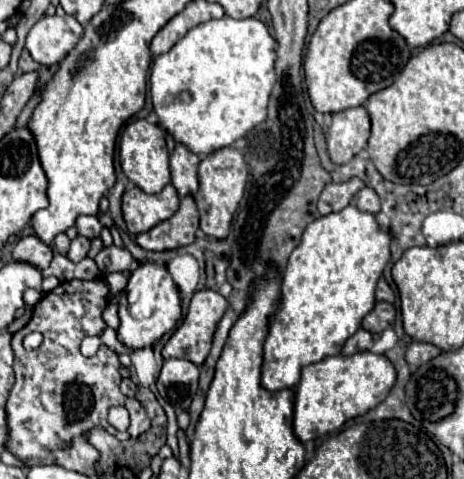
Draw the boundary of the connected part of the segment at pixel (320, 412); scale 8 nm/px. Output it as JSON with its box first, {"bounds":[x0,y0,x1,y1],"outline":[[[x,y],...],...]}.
{"bounds":[294,350,396,442],"outline":[[[364,350],[352,356],[330,356],[302,370],[302,380],[296,386],[294,402],[294,432],[302,442],[314,440],[322,434],[334,432],[346,420],[366,414],[376,408],[392,390],[396,382],[396,368],[384,354]]]}

